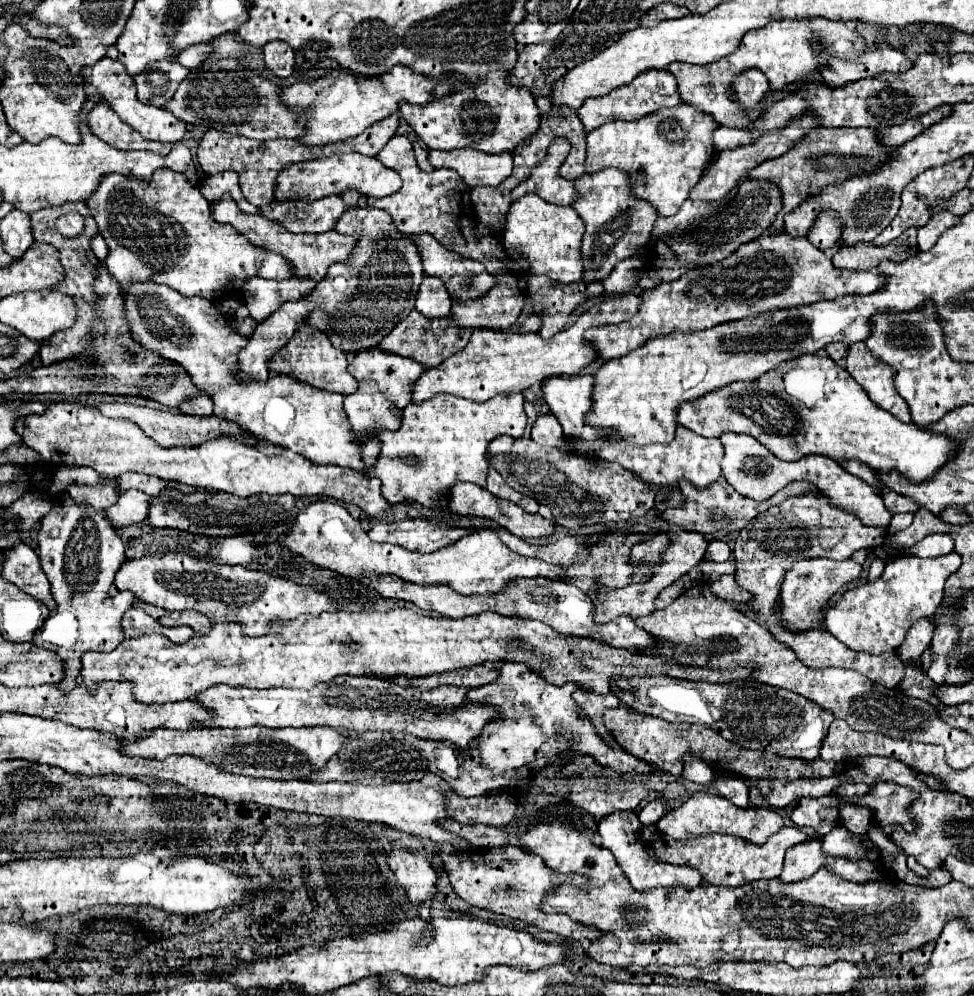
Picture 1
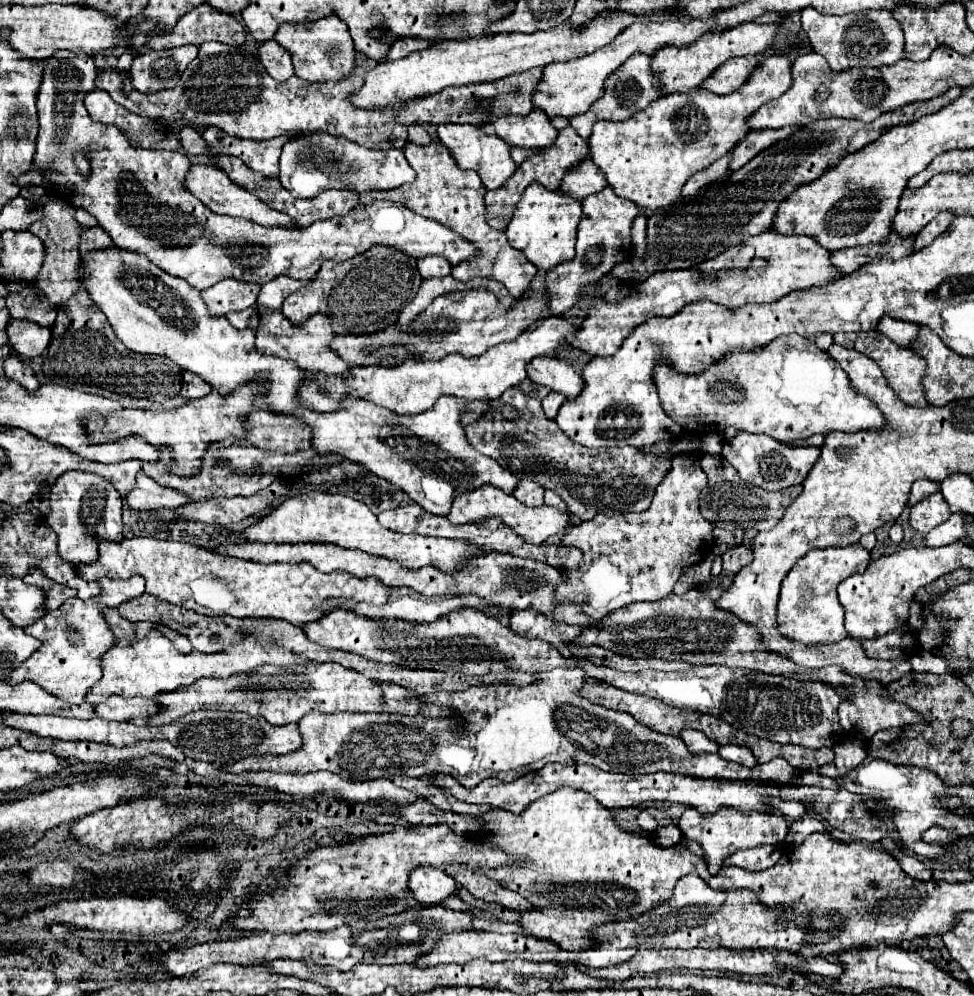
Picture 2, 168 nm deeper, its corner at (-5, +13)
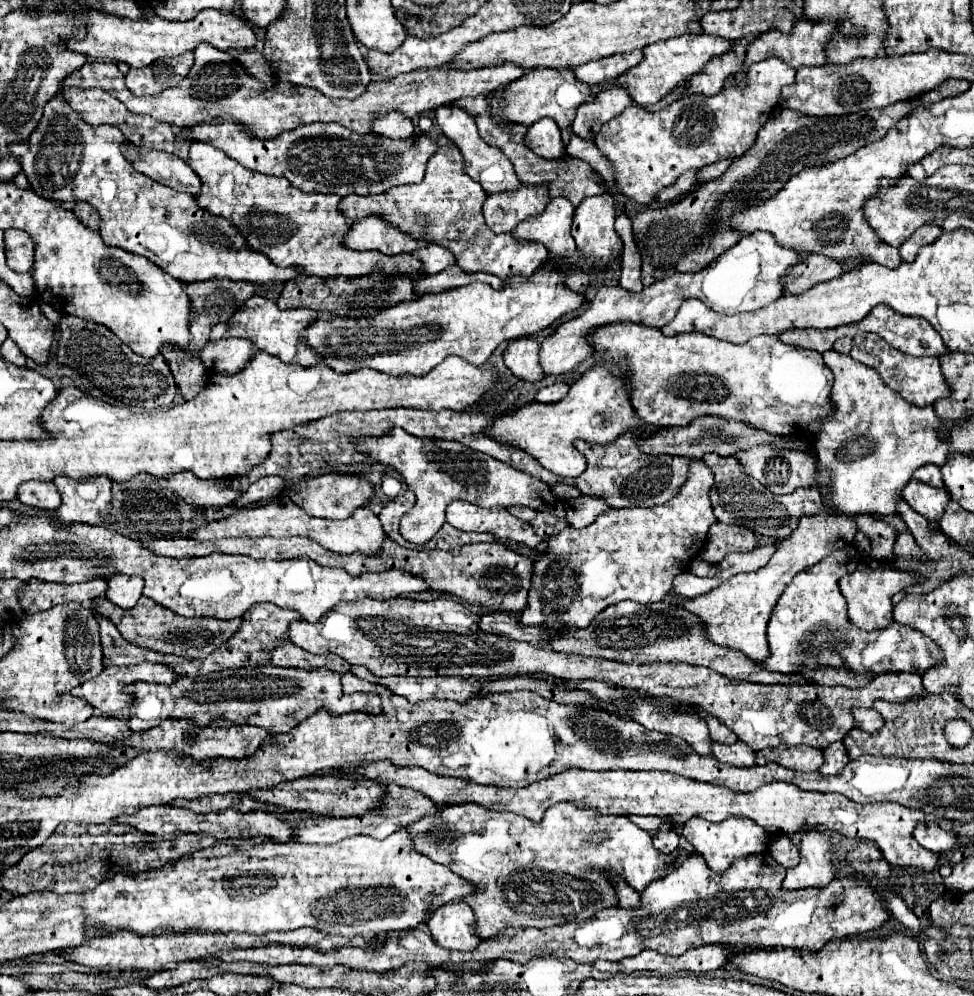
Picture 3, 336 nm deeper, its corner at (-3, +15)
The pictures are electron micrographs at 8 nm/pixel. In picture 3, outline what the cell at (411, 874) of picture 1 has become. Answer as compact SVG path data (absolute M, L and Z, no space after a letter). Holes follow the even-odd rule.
M462 901L438 907L432 911L426 925L430 927L436 945L444 949L472 951L480 945L480 939L474 935L474 913Z

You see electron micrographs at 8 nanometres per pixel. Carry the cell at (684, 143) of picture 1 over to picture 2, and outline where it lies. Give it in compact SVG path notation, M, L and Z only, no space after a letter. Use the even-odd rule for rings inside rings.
M770 55L760 63L754 73L750 75L750 81L746 81L744 87L730 95L716 95L708 89L694 89L688 93L670 93L662 95L654 103L650 103L646 109L634 113L626 121L598 121L592 129L592 135L588 139L590 143L590 159L600 167L600 171L606 175L610 187L614 187L616 195L634 201L642 209L666 209L682 199L682 187L684 183L698 171L712 165L716 159L720 159L728 149L732 149L736 143L744 139L748 133L746 117L752 115L760 105L776 99L792 85L790 75L790 61L782 55Z

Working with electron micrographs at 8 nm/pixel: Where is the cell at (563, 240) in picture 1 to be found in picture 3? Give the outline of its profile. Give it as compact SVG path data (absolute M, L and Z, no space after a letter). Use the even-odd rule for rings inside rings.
M556 197L546 205L542 215L522 221L514 231L514 237L526 241L538 241L548 249L550 255L558 259L562 257L568 259L576 253L576 243L570 235L572 217L574 217L574 205L564 197Z

